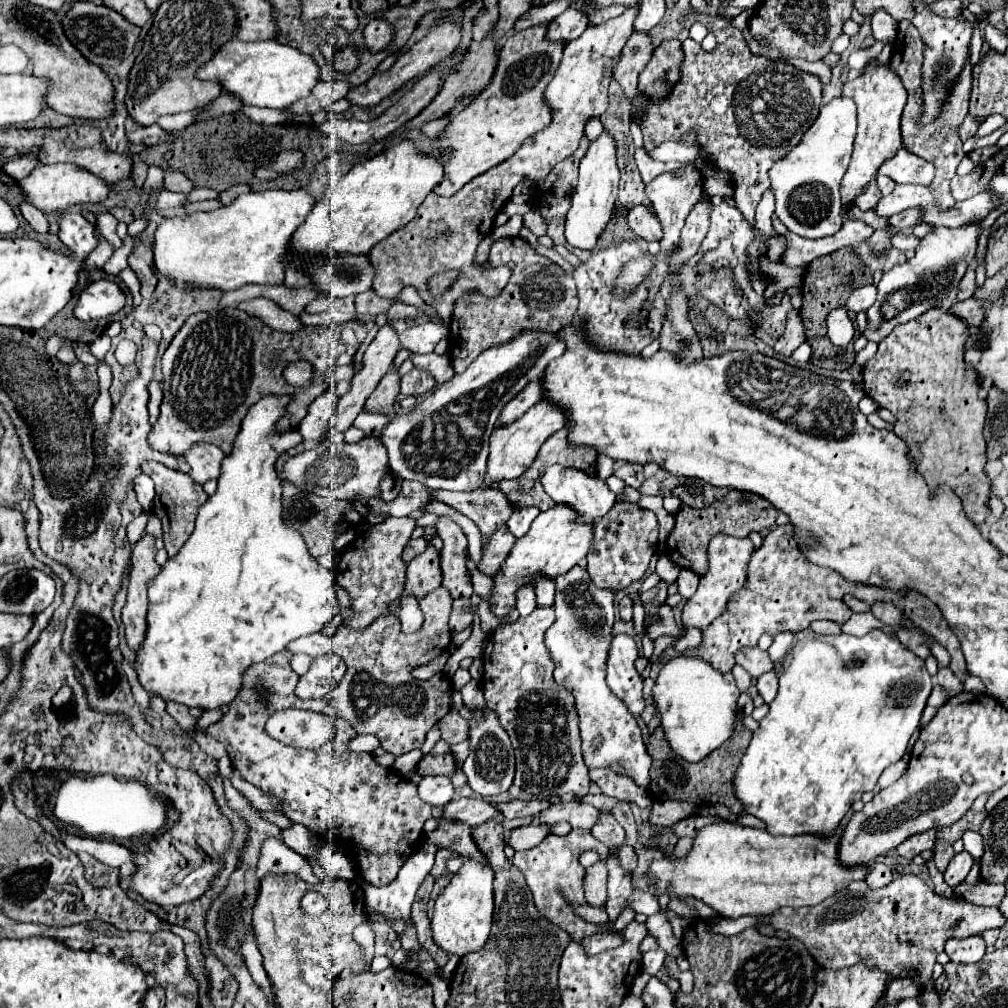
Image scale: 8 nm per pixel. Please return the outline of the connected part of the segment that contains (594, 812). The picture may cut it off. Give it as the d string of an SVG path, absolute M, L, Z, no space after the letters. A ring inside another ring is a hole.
M571 800L571 802L553 804L545 812L541 812L541 816L537 816L537 822L553 826L561 820L567 820L573 828L591 830L593 824L599 820L599 816L601 816L601 812L597 808L593 808L591 804L581 804L579 800Z

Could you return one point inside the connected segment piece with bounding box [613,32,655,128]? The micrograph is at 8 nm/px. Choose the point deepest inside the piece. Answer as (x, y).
(637, 53)

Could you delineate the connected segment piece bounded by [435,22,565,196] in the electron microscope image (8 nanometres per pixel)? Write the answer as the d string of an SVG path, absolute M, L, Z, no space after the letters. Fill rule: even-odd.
M543 22L511 34L497 52L499 62L489 86L457 116L451 116L451 124L439 140L441 154L437 156L445 158L445 176L435 186L437 194L455 194L475 176L509 160L533 132L541 132L541 128L549 126L553 112L549 112L549 104L545 104L545 88L549 80L553 80L565 46L563 40L553 42L547 38L547 26L549 22ZM449 150L453 150L453 154L449 154Z

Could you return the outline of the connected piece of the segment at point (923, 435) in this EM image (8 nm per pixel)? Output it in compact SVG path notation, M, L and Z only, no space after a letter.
M931 308L913 322L897 326L885 340L879 342L877 354L863 366L863 390L879 406L895 414L897 420L893 432L905 440L909 448L909 460L915 460L915 468L925 478L929 490L935 492L941 484L951 486L951 490L961 498L967 518L975 526L981 526L991 514L991 480L985 474L987 444L983 436L987 402L979 396L983 388L977 372L973 372L973 368L969 368L963 358L967 338L969 326L959 316L945 308Z

